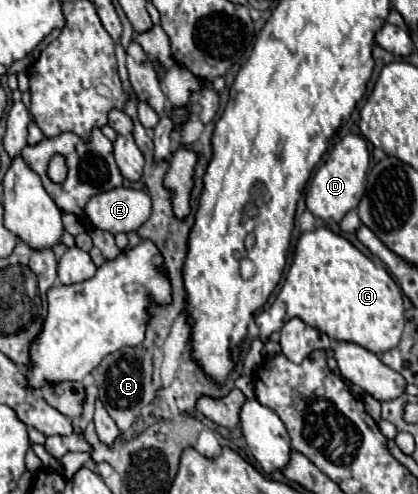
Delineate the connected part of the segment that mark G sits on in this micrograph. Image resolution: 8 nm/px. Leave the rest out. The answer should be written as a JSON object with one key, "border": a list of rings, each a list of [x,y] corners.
{"border":[[[322,226],[312,232],[304,232],[298,238],[288,278],[284,278],[274,304],[256,314],[254,322],[260,328],[260,340],[268,342],[290,316],[302,318],[306,324],[326,332],[334,340],[354,342],[374,354],[382,354],[398,346],[402,336],[402,290],[382,266],[376,266],[344,236]]]}

